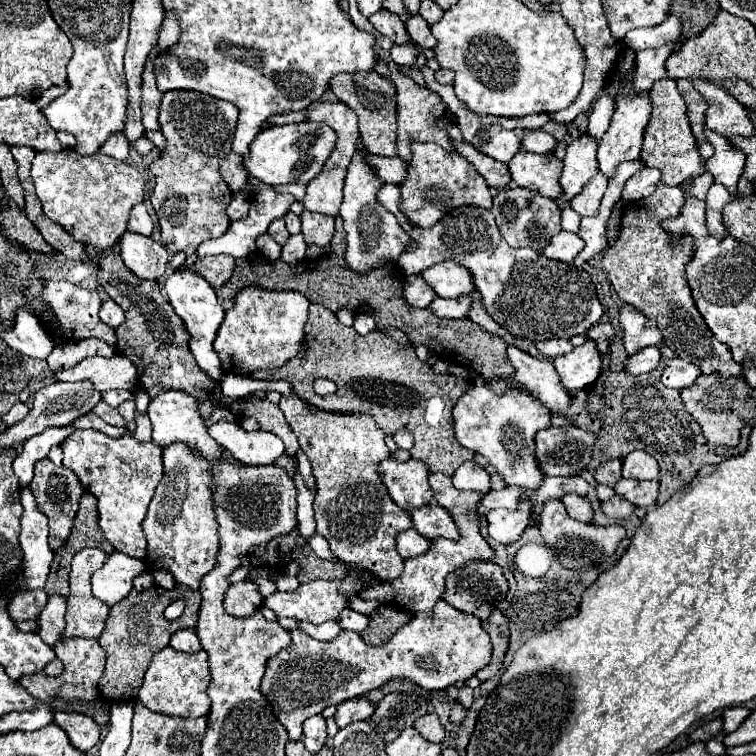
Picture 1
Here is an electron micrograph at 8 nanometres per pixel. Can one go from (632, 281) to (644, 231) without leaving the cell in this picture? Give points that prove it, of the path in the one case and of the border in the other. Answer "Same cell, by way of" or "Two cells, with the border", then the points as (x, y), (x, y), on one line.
Same cell, by way of (633, 256)

